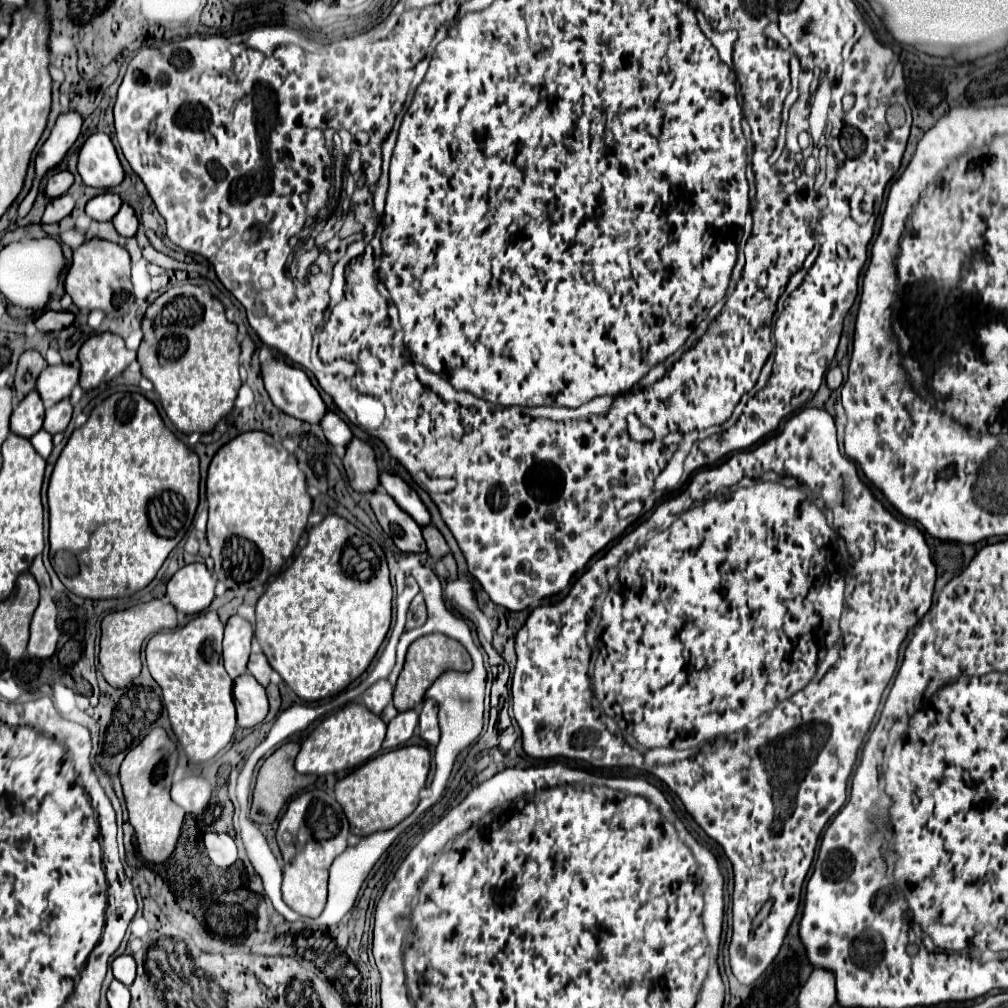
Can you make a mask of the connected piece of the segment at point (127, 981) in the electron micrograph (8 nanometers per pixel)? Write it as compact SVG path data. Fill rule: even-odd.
M123 954L123 956L117 956L111 964L111 970L113 970L113 976L123 982L125 986L131 986L135 976L137 976L137 962L133 956L129 954Z

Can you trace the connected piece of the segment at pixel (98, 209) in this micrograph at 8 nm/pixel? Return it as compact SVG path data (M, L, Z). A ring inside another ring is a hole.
M103 192L103 194L99 194L87 202L85 212L89 218L93 218L97 222L109 222L119 212L121 204L123 202L115 192Z

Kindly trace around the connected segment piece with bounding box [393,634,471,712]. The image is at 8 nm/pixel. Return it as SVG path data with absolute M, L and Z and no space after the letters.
M427 634L423 638L417 638L407 650L405 666L399 674L399 680L397 680L397 686L395 686L395 692L393 692L395 708L399 712L403 712L403 710L411 710L417 704L421 704L425 690L433 684L433 680L439 674L443 674L447 670L463 670L463 672L471 670L471 658L469 658L467 650L457 640L447 638L443 634Z

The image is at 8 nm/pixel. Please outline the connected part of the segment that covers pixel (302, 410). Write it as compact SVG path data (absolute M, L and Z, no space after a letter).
M273 360L263 366L263 380L279 410L307 424L321 424L327 406L303 370Z

